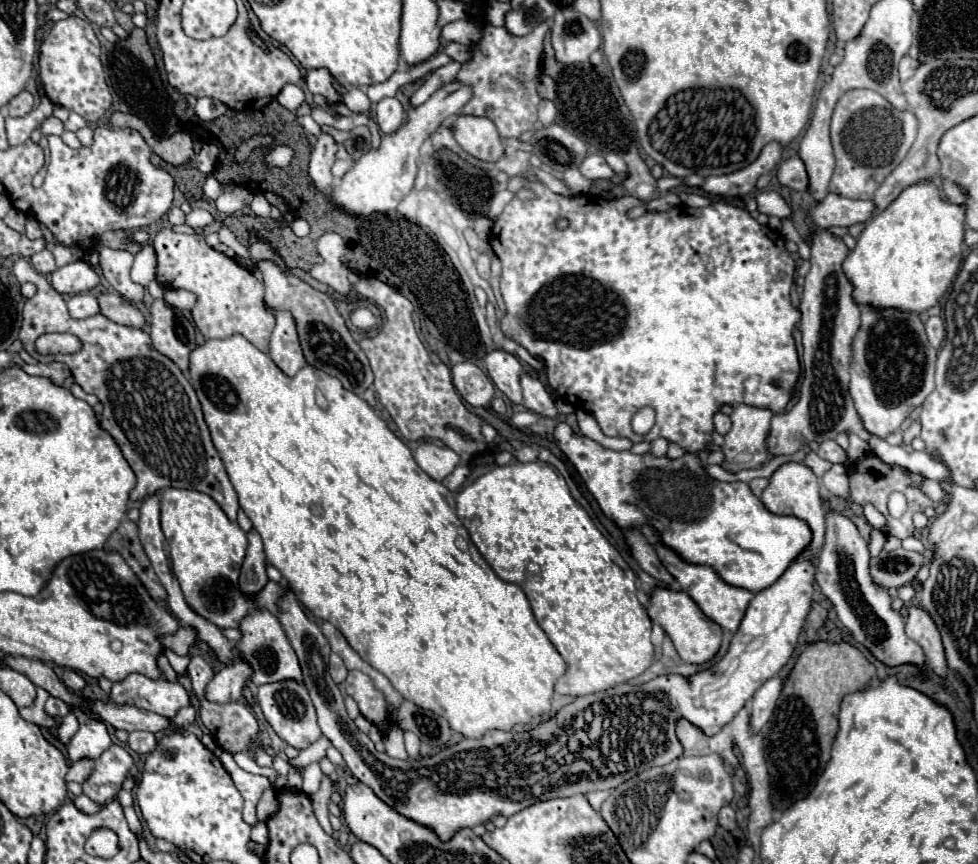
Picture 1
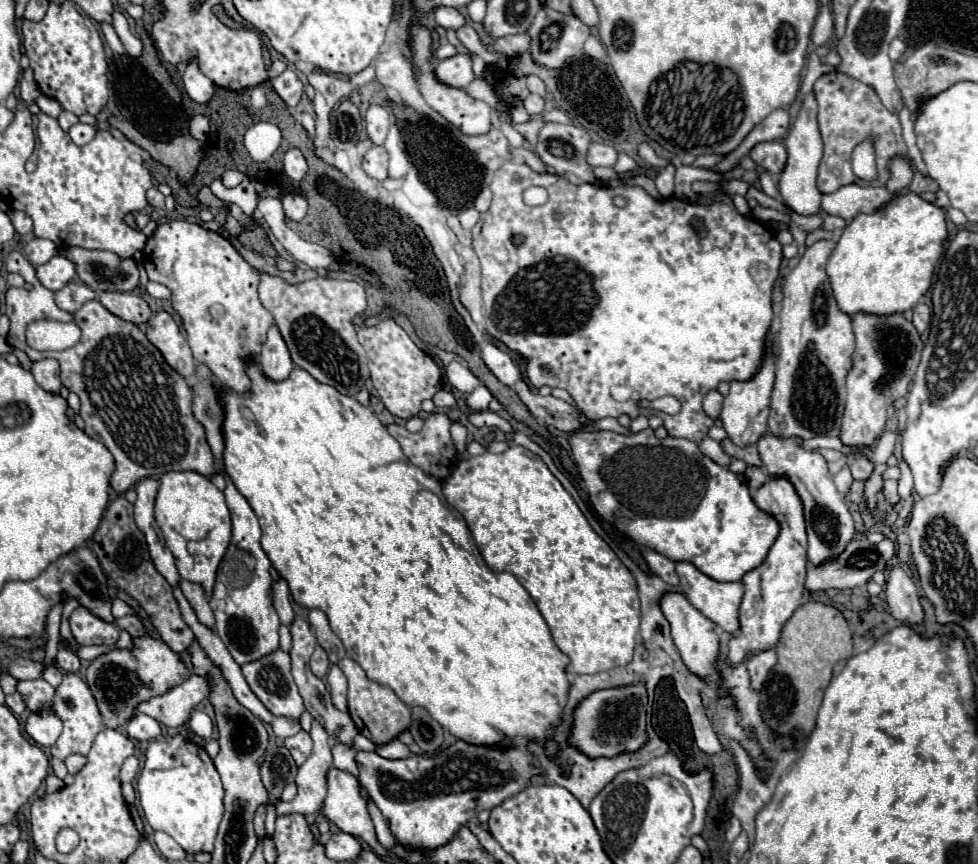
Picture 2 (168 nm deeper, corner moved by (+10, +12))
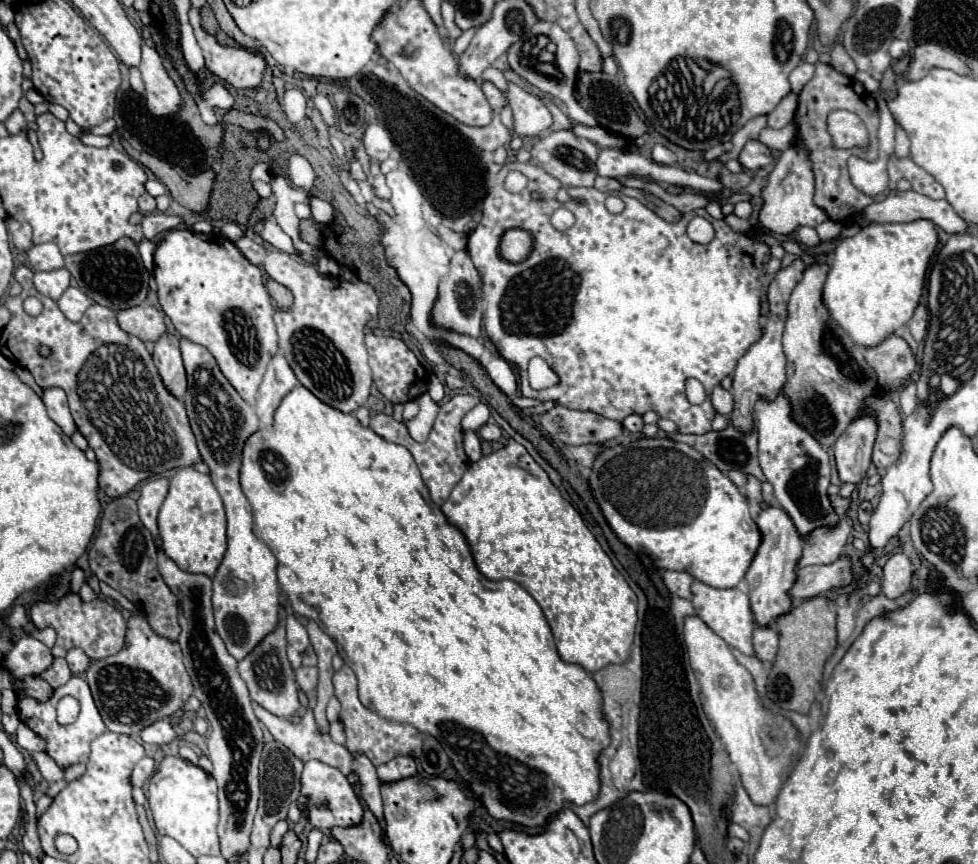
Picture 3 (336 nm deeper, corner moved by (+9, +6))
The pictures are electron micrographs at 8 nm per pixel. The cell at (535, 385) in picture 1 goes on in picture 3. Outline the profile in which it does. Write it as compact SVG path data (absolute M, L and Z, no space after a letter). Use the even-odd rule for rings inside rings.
M556 405L548 413L538 417L538 425L552 437L566 445L588 445L606 443L622 433L618 421L606 419L590 411L576 411Z

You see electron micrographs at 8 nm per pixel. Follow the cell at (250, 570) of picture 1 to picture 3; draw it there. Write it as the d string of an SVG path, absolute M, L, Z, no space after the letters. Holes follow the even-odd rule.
M180 339L182 359L188 373L188 391L184 405L190 427L196 435L202 461L210 467L210 477L222 495L228 517L228 551L216 571L212 587L212 607L216 617L216 631L222 637L228 653L240 661L250 655L254 647L272 633L278 623L278 579L276 557L252 531L252 507L242 493L238 471L244 441L260 429L260 421L252 405L248 405L236 389L220 373L214 357L202 347Z

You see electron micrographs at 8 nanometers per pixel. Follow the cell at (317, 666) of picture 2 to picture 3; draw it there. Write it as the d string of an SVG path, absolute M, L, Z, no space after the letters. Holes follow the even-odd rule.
M300 667L296 669L296 683L302 687L302 691L316 689L318 683L318 667Z

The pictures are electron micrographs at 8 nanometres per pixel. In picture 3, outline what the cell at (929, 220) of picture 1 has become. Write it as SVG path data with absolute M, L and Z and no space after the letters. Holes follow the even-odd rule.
M928 219L912 223L870 223L854 237L842 239L824 283L824 303L830 317L862 347L874 347L902 329L924 291L926 269L938 247L938 231Z

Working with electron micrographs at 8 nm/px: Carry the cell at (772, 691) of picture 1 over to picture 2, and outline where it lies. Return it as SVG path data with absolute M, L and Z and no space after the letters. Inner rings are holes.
M773 649L759 651L747 659L747 669L751 673L751 685L755 685L755 689L759 689L763 685L763 681L767 679L767 673L775 665L775 661L777 661L777 655Z

